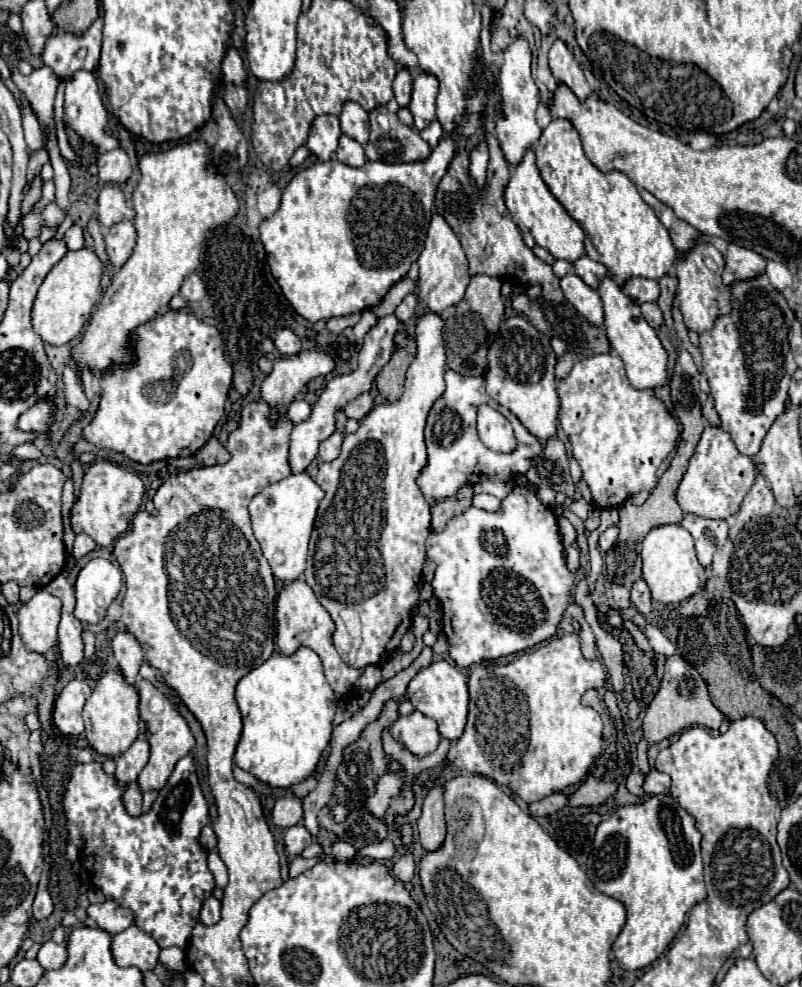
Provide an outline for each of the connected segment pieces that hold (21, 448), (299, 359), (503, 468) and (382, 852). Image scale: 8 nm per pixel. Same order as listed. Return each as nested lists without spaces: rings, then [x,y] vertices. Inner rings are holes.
[[[24,443],[24,445],[18,445],[18,447],[14,447],[14,451],[12,451],[18,459],[22,459],[22,461],[32,461],[32,459],[38,459],[38,457],[42,457],[42,453],[32,445],[32,443]]]
[[[308,349],[292,357],[268,357],[274,363],[274,369],[262,383],[262,399],[282,411],[286,411],[296,395],[306,389],[306,383],[310,379],[328,375],[336,365],[330,353],[316,349]]]
[[[448,369],[444,379],[446,379],[446,391],[432,405],[428,423],[426,423],[426,431],[424,431],[426,447],[428,447],[428,465],[420,473],[420,479],[416,479],[420,491],[424,493],[424,497],[428,499],[430,505],[440,497],[454,495],[462,483],[474,485],[474,483],[480,483],[486,479],[510,481],[516,475],[526,473],[526,469],[530,467],[530,461],[542,451],[540,439],[534,437],[518,421],[518,417],[514,413],[510,413],[508,409],[498,405],[492,397],[488,397],[488,393],[484,389],[484,385],[486,385],[484,377],[464,377],[464,375]],[[482,403],[490,403],[496,411],[506,411],[506,419],[512,423],[516,441],[518,441],[518,449],[514,453],[510,453],[510,455],[494,453],[488,447],[484,447],[484,443],[480,441],[480,437],[476,433],[476,409]]]
[[[384,839],[380,843],[372,843],[372,845],[366,845],[362,849],[362,855],[366,859],[392,859],[396,855],[396,847],[392,841]]]

